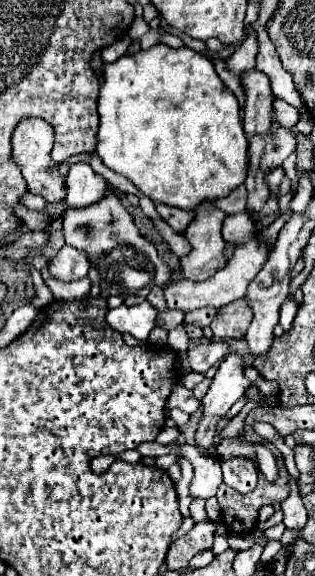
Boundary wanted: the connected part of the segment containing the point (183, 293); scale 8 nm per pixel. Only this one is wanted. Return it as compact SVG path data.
M252 239L246 245L240 245L234 251L234 257L226 263L226 267L222 267L220 271L216 271L216 275L212 275L212 279L206 281L190 281L190 279L180 279L178 283L170 283L164 287L164 297L166 297L166 307L168 309L180 309L184 313L200 309L200 307L224 307L232 301L238 301L246 295L246 289L250 285L250 281L256 277L256 273L262 269L262 265L266 263L266 247L260 245L256 239Z

